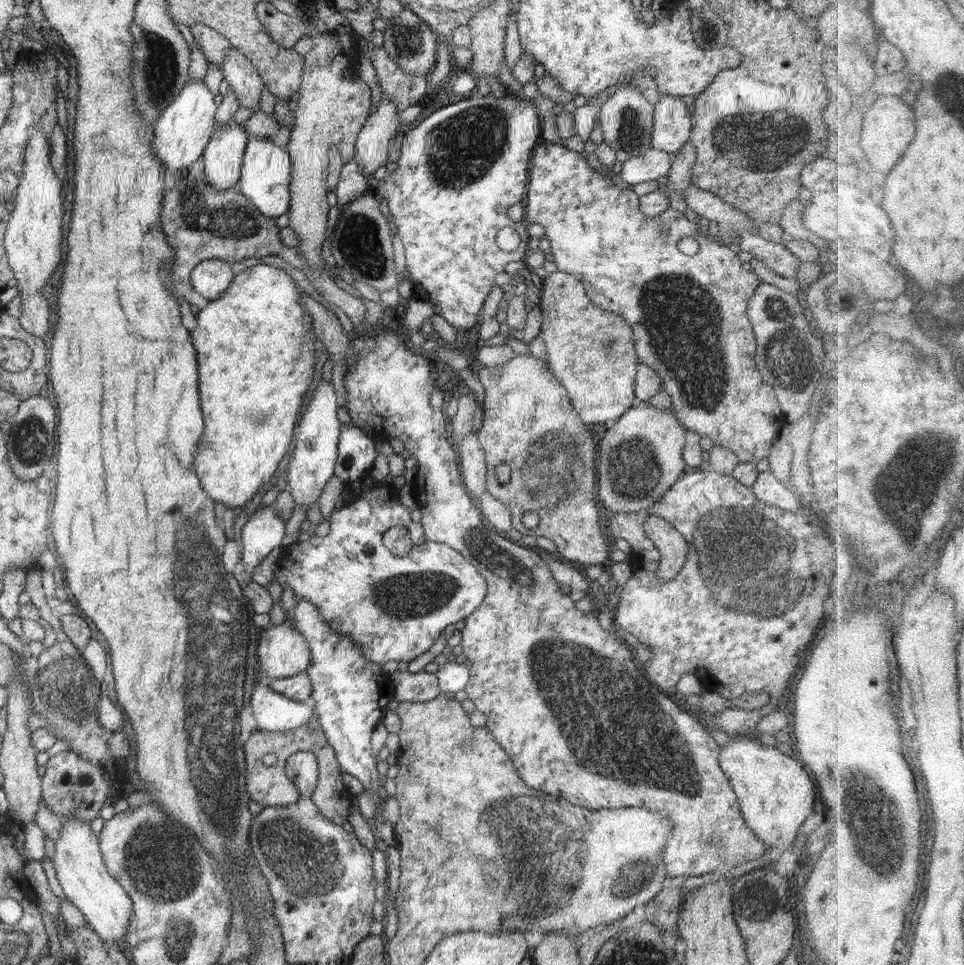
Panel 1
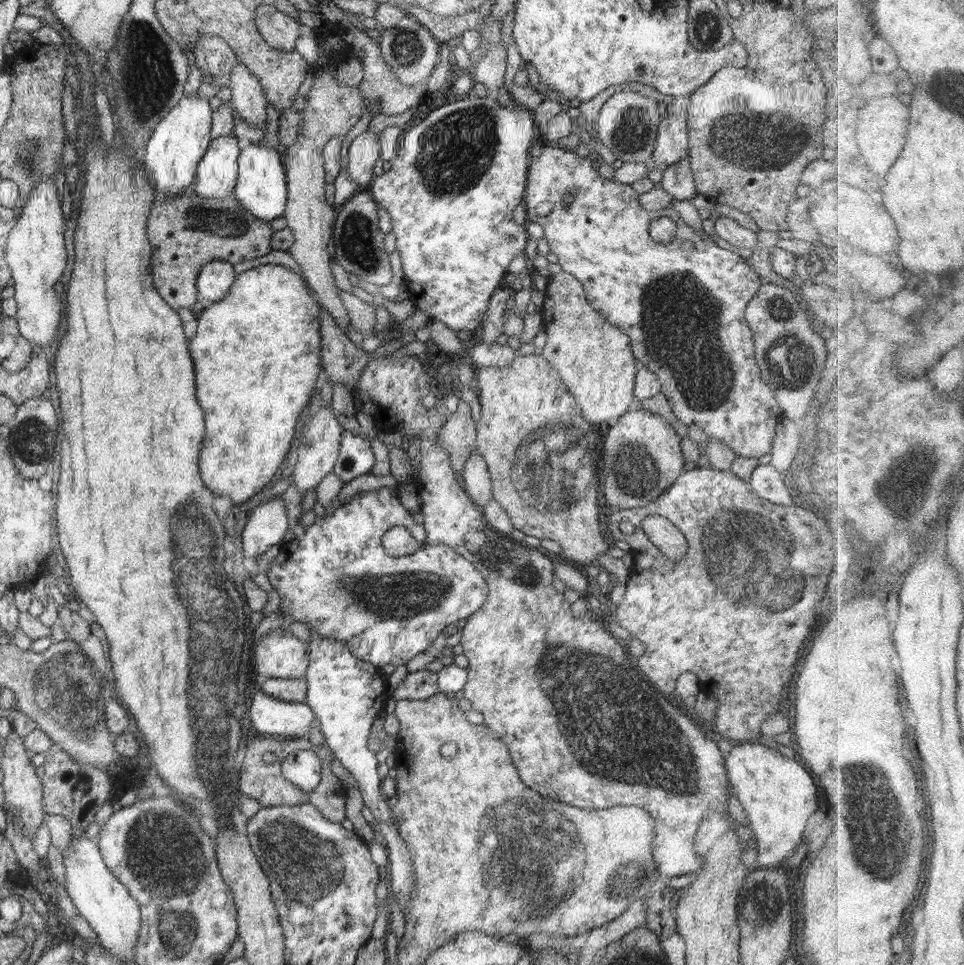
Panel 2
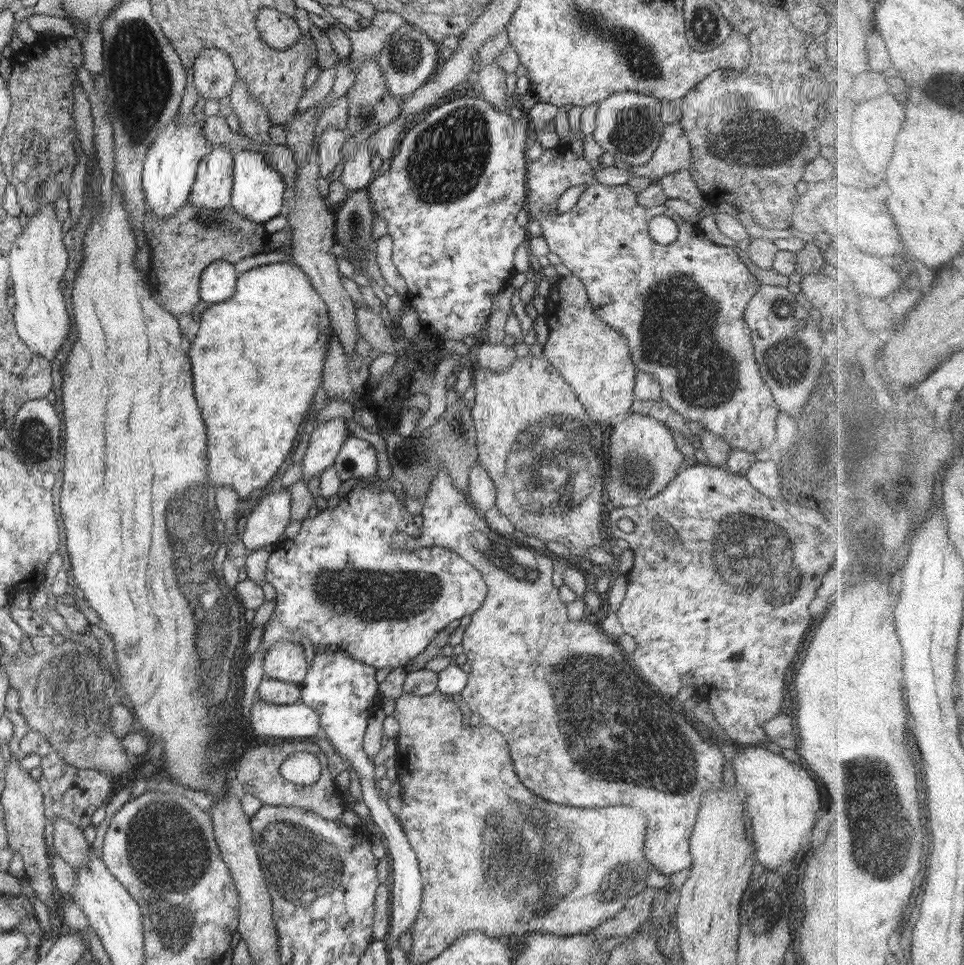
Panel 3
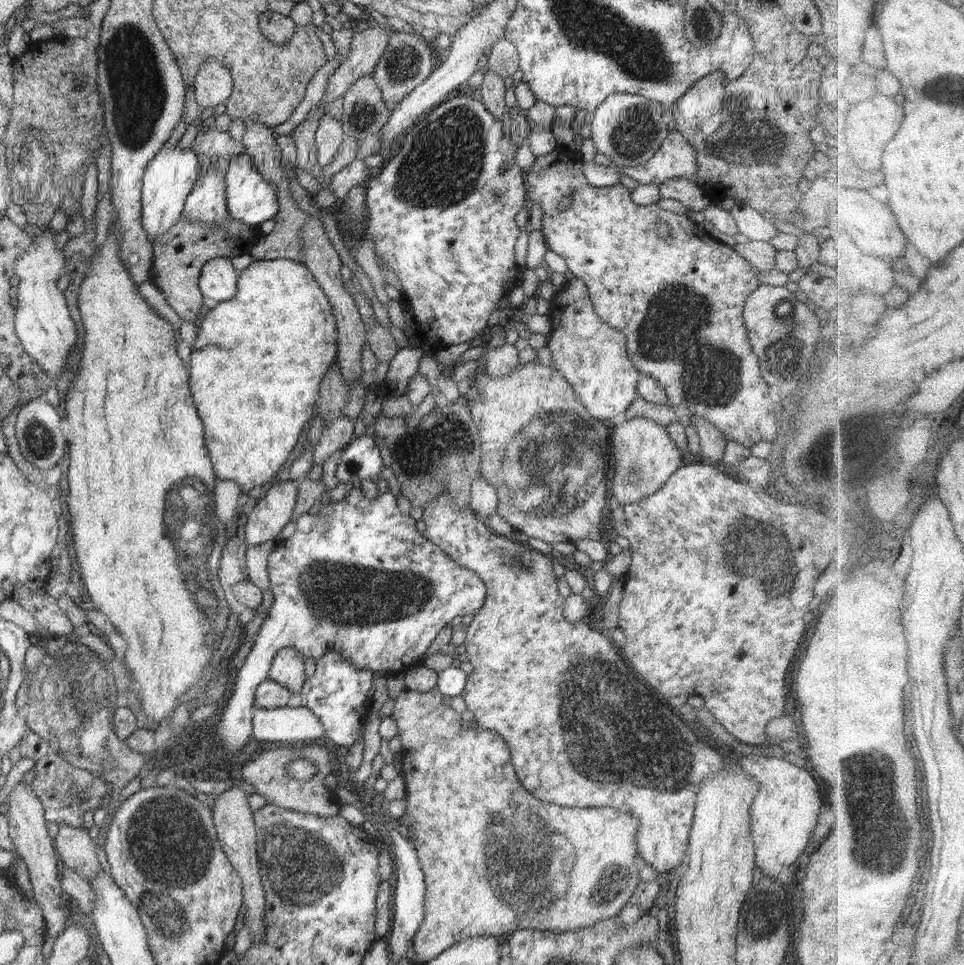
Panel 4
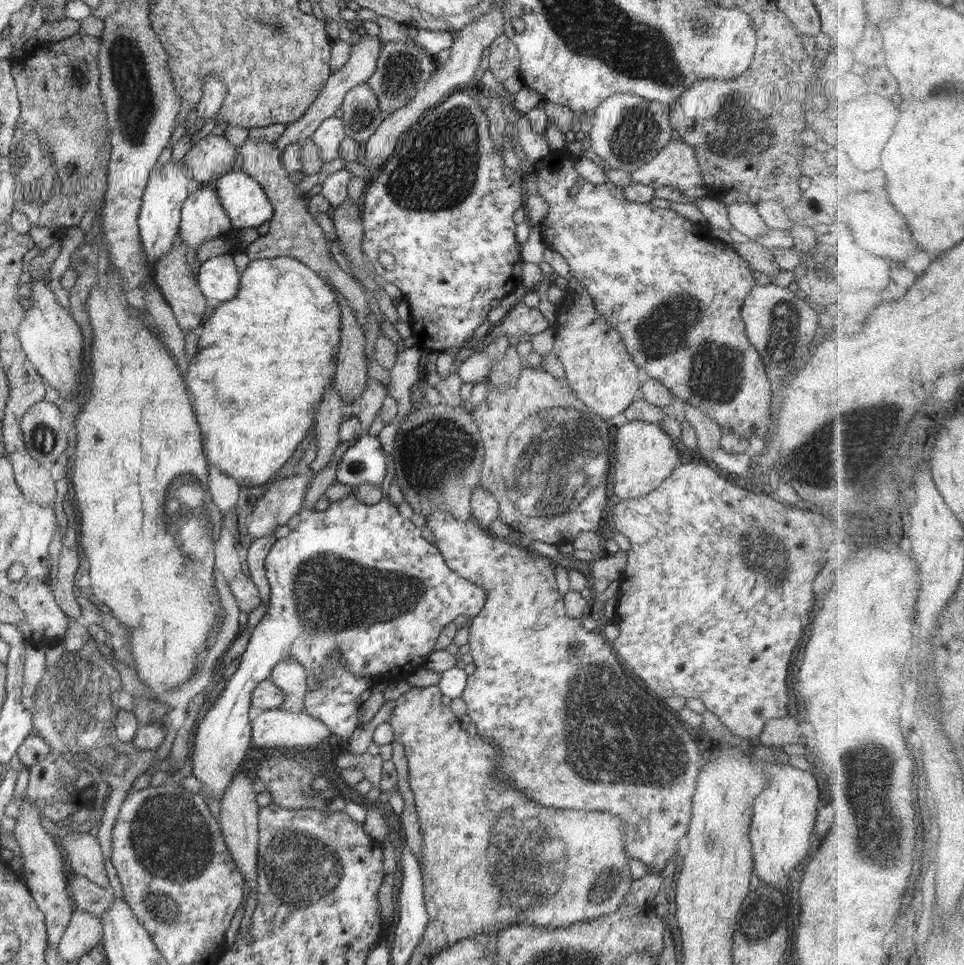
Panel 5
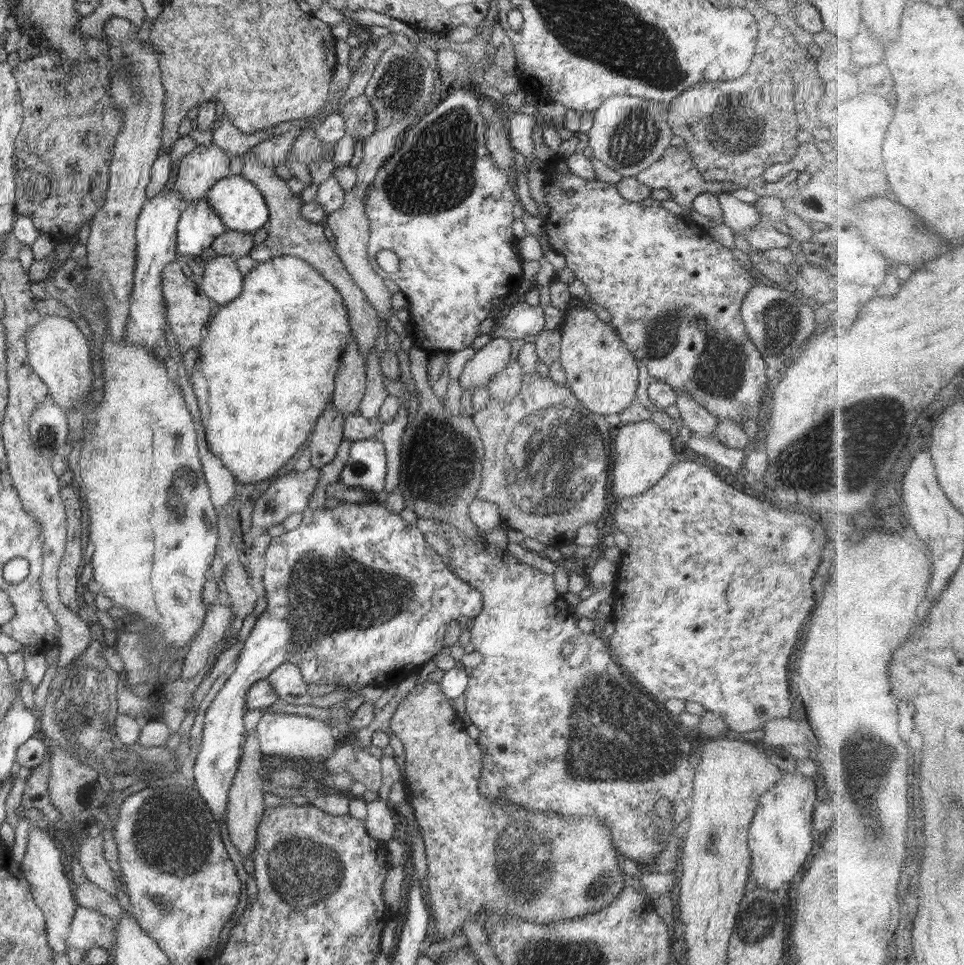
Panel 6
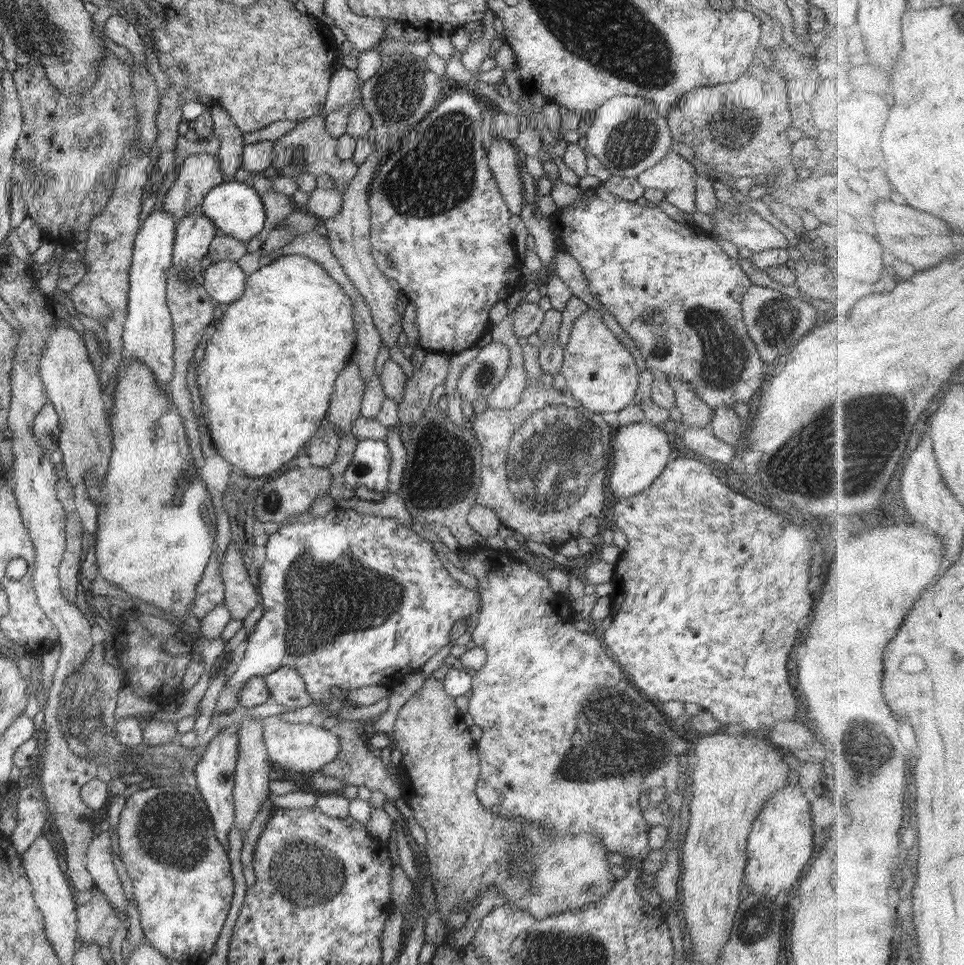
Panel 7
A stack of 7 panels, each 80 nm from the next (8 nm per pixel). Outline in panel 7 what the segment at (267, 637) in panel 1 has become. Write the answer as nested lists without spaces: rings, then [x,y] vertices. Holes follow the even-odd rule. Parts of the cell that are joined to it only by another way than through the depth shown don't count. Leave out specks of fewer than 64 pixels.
[[[282,667],[264,677],[271,697],[288,708],[305,707],[312,703],[303,678],[296,669]]]

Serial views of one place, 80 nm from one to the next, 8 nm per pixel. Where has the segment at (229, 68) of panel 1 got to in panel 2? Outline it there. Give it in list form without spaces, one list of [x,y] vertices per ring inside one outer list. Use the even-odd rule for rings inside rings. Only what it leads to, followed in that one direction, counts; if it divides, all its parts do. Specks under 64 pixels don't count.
[[[236,60],[234,71],[230,73],[232,107],[240,115],[240,119],[254,126],[264,127],[266,123],[267,101],[258,77],[252,75],[246,66]]]

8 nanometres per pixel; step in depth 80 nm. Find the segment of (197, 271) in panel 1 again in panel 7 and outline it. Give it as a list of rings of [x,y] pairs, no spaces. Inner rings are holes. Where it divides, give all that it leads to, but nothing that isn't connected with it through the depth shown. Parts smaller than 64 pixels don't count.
[[[212,261],[205,269],[204,284],[201,286],[218,304],[230,304],[243,295],[246,279],[237,262]]]

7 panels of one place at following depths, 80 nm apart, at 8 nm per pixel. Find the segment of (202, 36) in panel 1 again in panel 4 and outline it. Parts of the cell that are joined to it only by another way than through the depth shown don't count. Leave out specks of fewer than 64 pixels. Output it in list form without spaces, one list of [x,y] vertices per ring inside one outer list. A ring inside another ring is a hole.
[[[208,58],[206,63],[198,67],[194,77],[194,94],[199,111],[214,109],[225,102],[232,94],[233,84],[230,69],[224,67],[218,58]]]

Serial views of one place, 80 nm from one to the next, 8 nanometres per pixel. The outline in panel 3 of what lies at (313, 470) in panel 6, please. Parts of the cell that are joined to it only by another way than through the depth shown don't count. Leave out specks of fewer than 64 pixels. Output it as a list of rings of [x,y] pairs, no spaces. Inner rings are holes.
[[[289,488],[268,492],[257,502],[242,537],[245,553],[279,545],[286,527],[291,523],[291,496]]]

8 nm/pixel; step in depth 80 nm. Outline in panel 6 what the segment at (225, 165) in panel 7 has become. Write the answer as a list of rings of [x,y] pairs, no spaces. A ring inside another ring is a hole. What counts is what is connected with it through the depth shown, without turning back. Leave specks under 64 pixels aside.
[[[222,116],[220,124],[217,128],[212,128],[212,143],[219,146],[224,152],[230,154],[230,159],[236,154],[244,155],[253,146],[256,146],[260,141],[269,139],[273,136],[275,126],[273,128],[266,128],[253,132],[252,134],[246,134],[239,128],[234,126],[234,123],[230,122],[230,118]]]

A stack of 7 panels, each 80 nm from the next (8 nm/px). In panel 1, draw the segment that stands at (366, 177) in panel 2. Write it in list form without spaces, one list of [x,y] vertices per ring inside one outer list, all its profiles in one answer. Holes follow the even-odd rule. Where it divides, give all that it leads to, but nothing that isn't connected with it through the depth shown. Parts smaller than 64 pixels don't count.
[[[382,98],[376,112],[368,116],[355,140],[355,156],[362,175],[370,178],[379,166],[388,164],[388,143],[394,133],[406,127],[400,124],[398,107],[392,99]]]

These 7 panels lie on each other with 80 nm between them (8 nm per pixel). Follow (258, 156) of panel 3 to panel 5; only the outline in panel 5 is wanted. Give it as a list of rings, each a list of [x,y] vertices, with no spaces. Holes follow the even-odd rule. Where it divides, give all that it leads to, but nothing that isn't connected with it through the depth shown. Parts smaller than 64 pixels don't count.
[[[242,170],[220,177],[217,195],[233,228],[258,227],[272,218],[272,204],[262,186]]]

